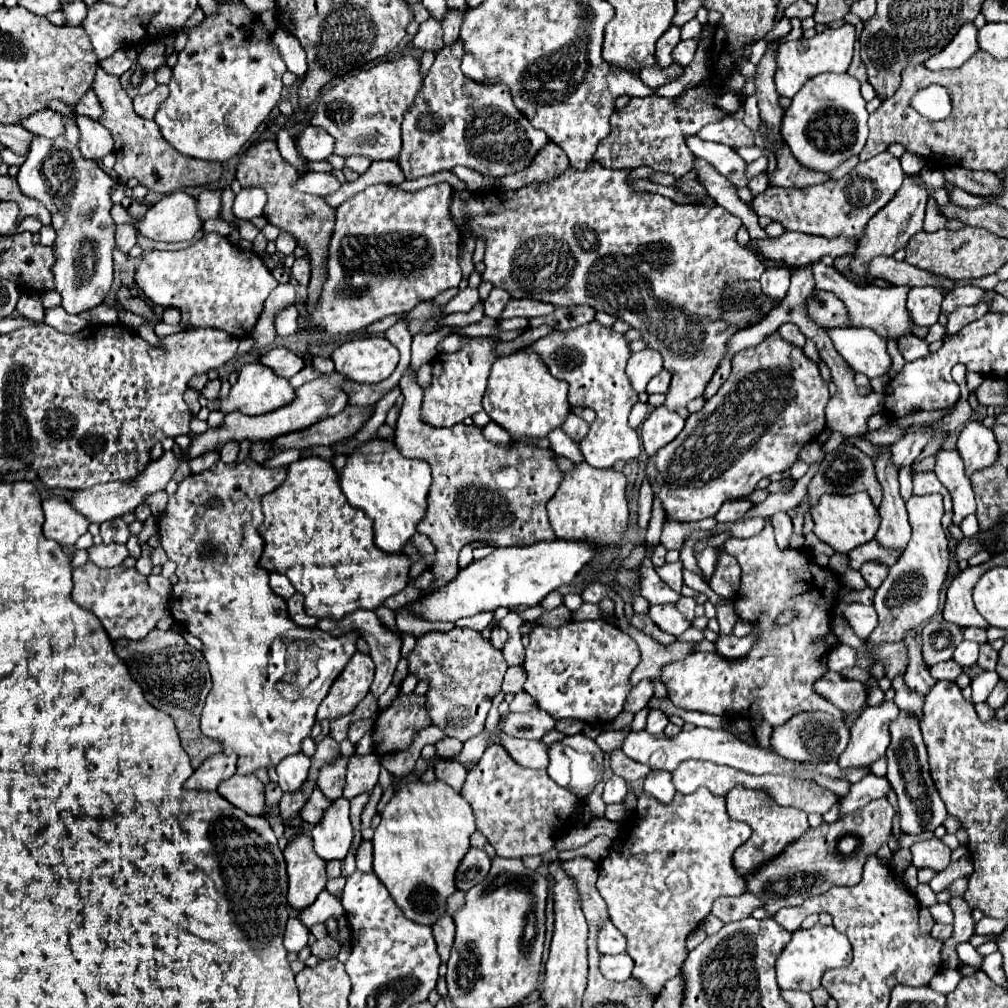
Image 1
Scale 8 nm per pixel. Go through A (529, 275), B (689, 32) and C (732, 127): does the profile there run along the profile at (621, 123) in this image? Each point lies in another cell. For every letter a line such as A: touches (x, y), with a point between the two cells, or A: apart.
A: touches (609, 168)
B: apart
C: touches (710, 122)

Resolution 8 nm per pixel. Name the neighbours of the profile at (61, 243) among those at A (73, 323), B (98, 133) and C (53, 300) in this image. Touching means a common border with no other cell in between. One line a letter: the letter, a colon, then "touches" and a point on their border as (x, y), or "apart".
A: touches (69, 312)
B: touches (77, 144)
C: touches (60, 295)

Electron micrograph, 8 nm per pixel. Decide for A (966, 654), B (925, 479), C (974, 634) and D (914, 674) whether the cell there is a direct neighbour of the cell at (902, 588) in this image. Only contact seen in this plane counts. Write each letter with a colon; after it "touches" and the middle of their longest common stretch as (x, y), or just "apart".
A: apart
B: touches (931, 494)
C: apart
D: touches (907, 632)

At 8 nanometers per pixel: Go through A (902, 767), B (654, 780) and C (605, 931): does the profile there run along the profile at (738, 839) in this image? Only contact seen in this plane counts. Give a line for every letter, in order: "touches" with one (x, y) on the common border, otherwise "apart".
A: apart
B: touches (658, 799)
C: touches (619, 931)

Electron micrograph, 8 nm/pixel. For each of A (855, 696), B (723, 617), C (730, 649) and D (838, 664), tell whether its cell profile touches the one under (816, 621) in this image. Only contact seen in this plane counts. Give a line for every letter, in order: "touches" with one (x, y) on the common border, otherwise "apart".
A: touches (825, 696)
B: touches (735, 612)
C: touches (725, 656)
D: touches (827, 660)

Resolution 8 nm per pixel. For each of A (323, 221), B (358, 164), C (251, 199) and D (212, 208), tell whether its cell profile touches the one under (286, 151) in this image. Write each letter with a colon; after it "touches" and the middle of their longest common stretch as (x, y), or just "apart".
A: touches (284, 159)
B: apart
C: apart
D: apart

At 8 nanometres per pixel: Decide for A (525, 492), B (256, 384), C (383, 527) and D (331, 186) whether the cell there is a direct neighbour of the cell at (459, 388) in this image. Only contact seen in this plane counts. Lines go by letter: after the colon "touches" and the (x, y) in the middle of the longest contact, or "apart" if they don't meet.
A: touches (431, 424)
B: apart
C: apart
D: apart

